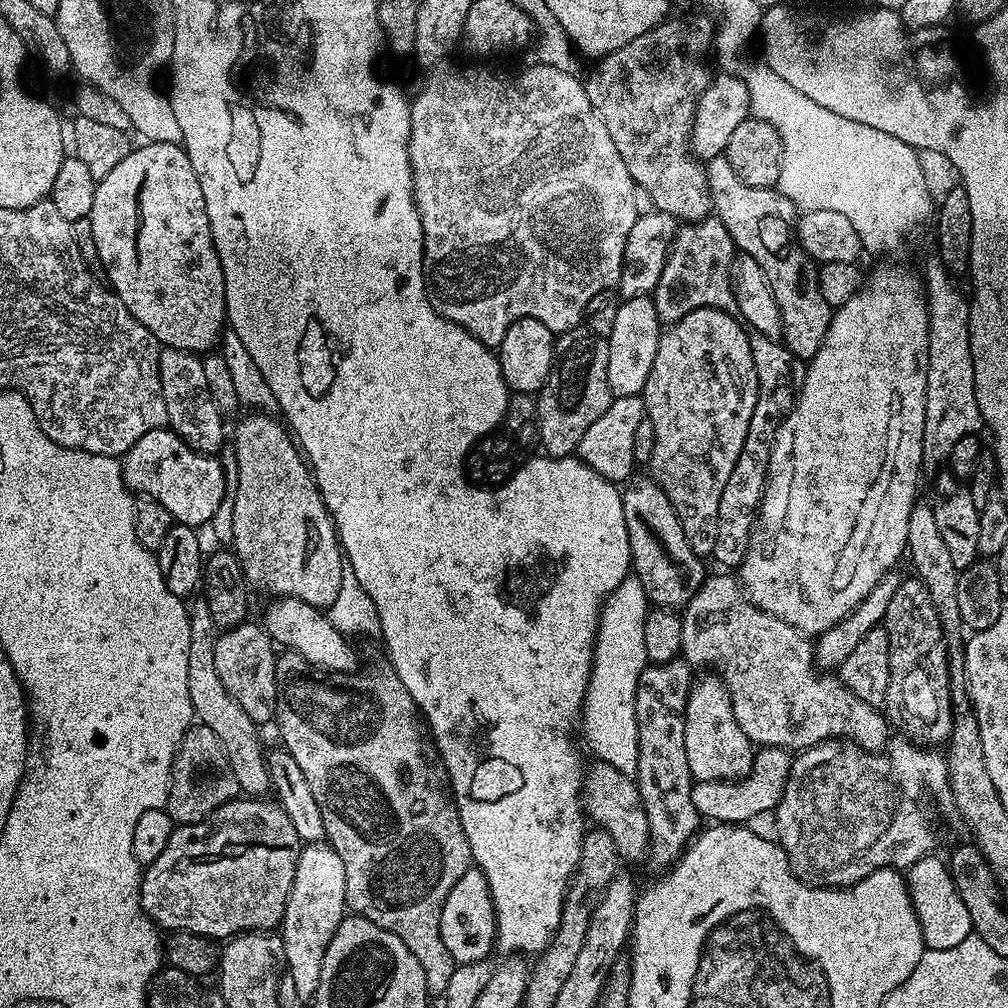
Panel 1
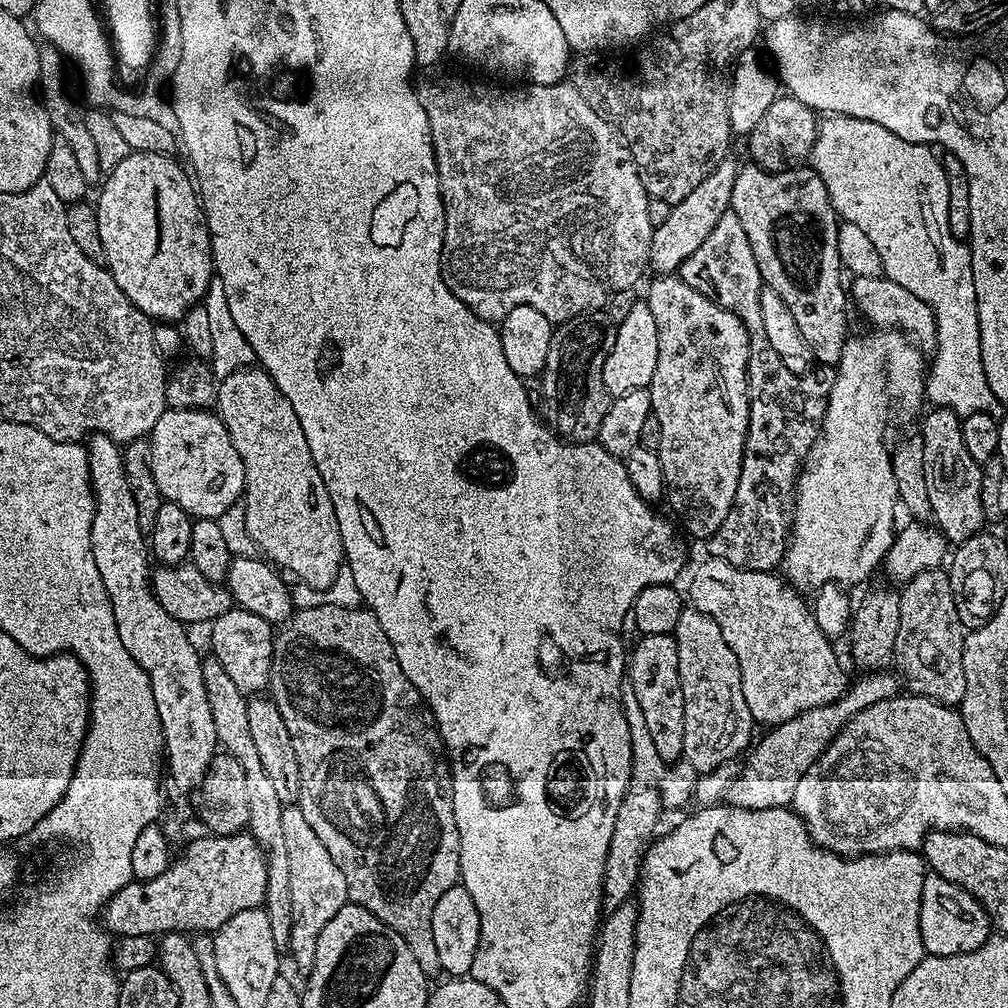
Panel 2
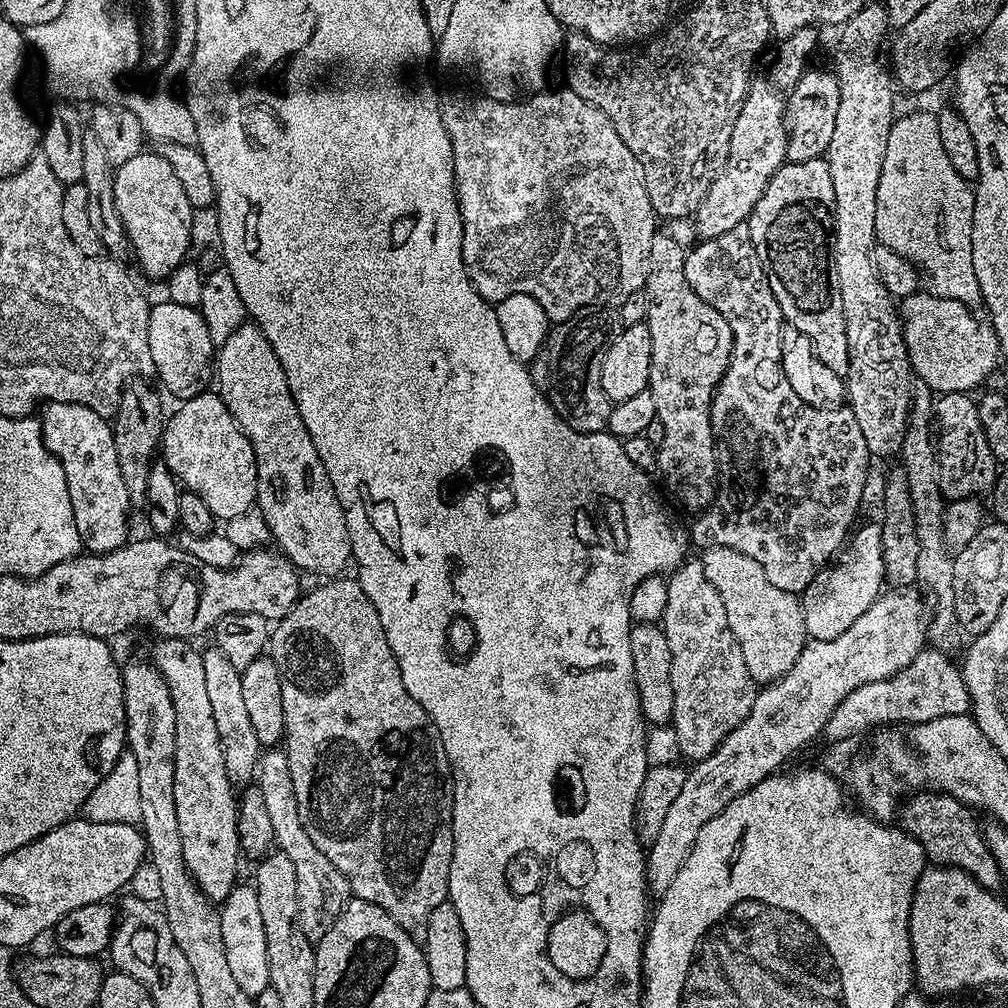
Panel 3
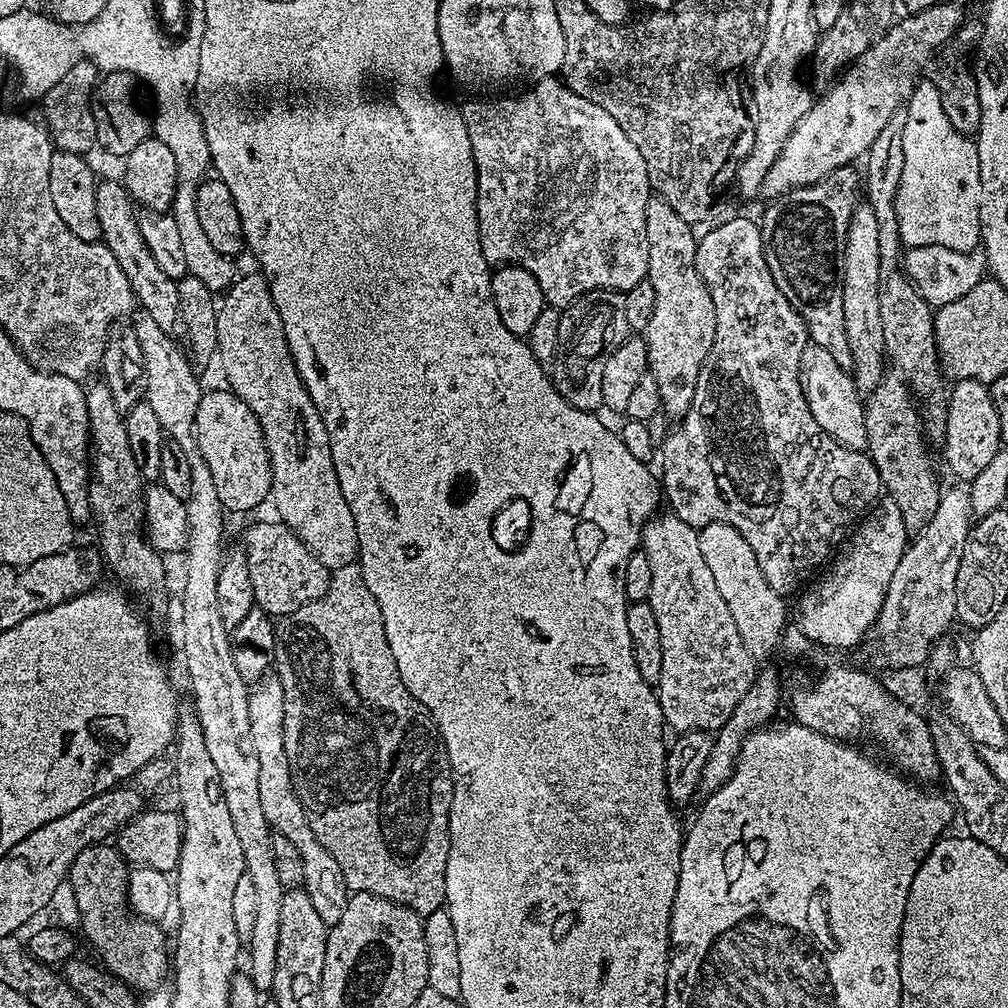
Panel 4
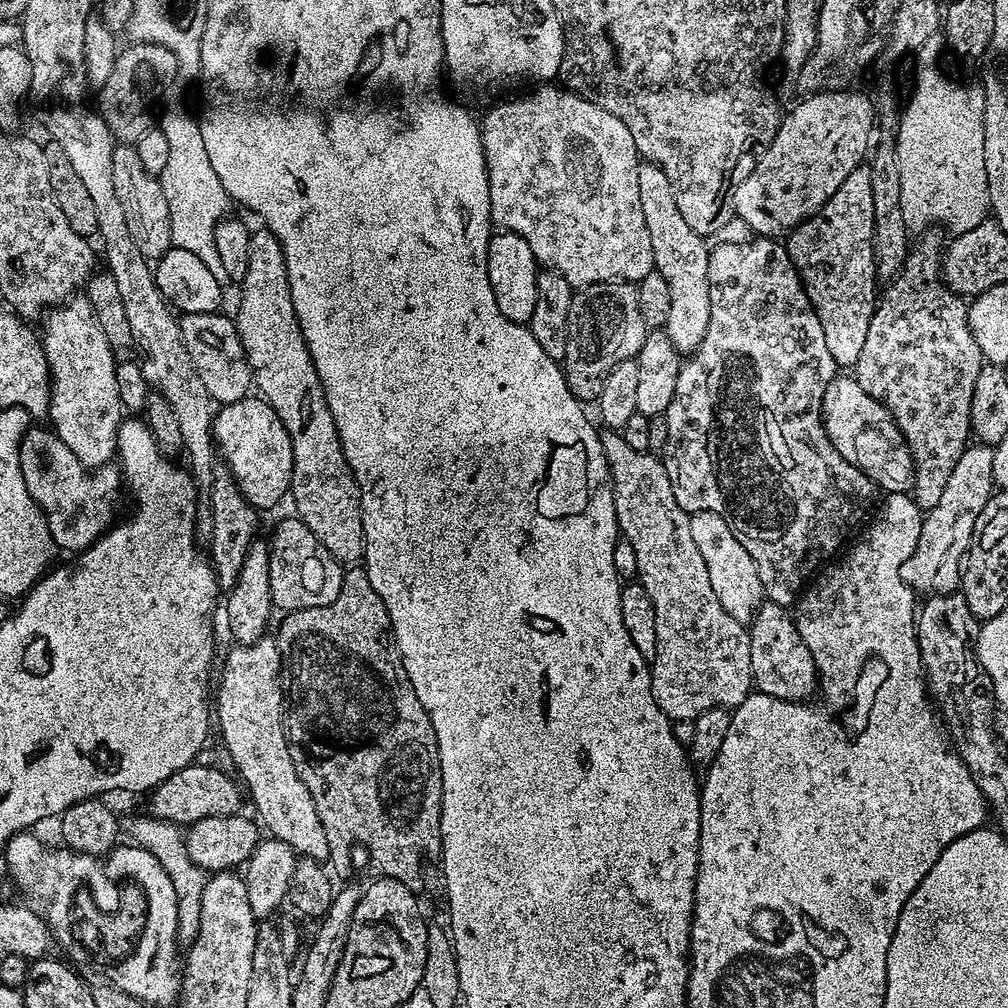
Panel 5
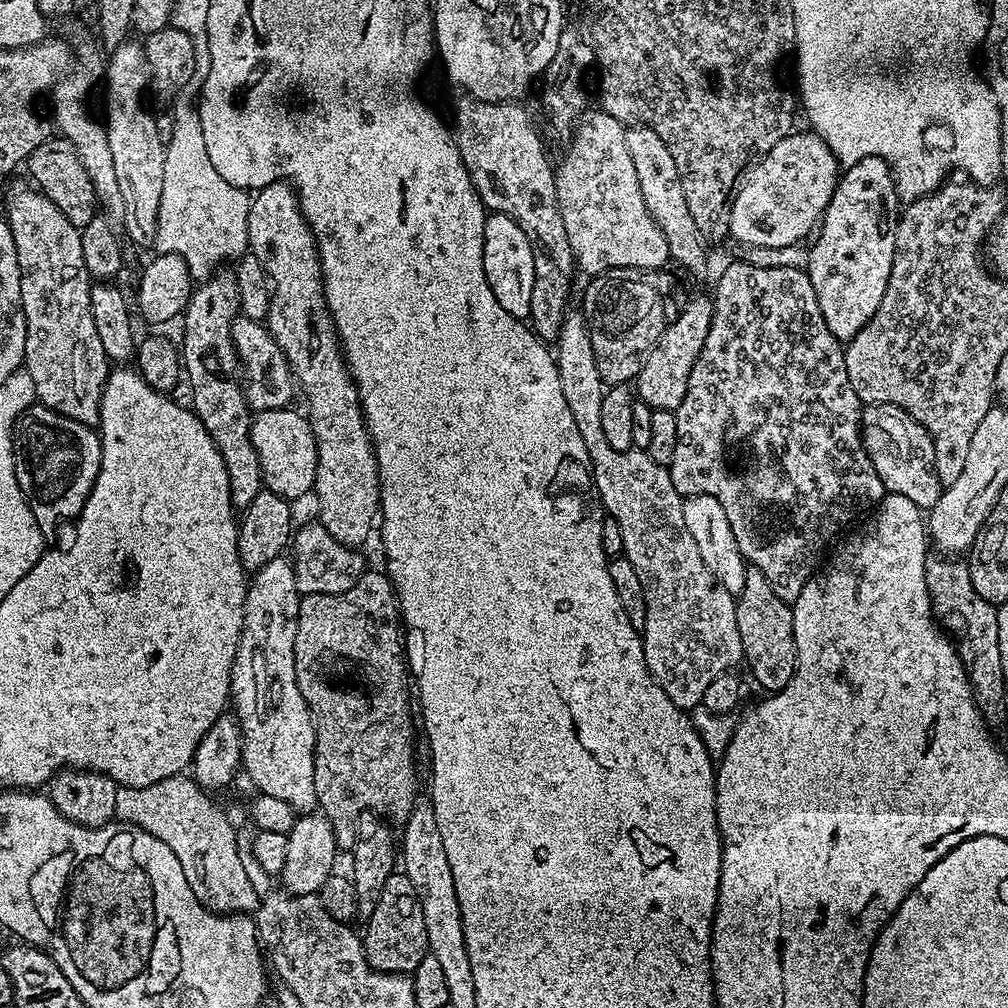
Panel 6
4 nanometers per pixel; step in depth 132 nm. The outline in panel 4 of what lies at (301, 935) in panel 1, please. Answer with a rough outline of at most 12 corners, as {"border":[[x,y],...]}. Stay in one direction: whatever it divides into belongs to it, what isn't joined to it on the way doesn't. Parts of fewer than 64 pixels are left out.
{"border":[[282,682],[248,694],[258,791],[273,833],[302,854],[304,893],[334,925],[348,905],[338,862],[314,838],[284,745]]}

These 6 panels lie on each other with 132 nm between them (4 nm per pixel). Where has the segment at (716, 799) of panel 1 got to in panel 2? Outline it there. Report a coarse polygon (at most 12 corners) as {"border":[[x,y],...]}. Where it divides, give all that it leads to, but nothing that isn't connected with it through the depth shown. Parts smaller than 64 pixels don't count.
{"border":[[865,671],[833,704],[769,727],[727,803],[789,807],[802,774],[858,710],[897,695]]}

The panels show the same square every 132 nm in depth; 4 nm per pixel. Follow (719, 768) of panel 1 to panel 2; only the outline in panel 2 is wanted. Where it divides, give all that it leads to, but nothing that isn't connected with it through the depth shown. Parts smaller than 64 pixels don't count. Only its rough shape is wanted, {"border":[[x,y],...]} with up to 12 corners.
{"border":[[691,606],[674,635],[683,759],[698,774],[753,743],[738,658]]}

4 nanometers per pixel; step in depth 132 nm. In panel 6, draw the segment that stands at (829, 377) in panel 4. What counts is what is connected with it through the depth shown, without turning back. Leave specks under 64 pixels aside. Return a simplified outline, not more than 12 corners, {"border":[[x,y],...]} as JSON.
{"border":[[893,404],[862,412],[885,493],[938,502],[930,434]]}

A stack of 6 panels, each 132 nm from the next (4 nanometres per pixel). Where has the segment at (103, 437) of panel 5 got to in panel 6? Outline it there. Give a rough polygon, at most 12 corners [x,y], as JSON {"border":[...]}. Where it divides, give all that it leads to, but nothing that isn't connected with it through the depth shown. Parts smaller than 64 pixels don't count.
{"border":[[35,187],[6,219],[44,407],[99,425],[110,361],[81,229]]}

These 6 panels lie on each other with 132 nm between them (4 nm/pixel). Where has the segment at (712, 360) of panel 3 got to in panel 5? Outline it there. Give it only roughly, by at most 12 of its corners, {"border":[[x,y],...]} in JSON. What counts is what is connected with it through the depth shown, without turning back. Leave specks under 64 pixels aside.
{"border":[[641,163],[638,194],[655,271],[670,288],[664,324],[681,354],[710,326],[705,237],[670,178]]}

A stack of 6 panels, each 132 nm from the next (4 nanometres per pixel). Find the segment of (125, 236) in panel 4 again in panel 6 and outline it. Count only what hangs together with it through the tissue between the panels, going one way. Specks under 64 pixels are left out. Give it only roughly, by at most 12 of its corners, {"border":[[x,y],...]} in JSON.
{"border":[[237,315],[232,341],[249,409],[289,407],[292,368],[261,321]]}

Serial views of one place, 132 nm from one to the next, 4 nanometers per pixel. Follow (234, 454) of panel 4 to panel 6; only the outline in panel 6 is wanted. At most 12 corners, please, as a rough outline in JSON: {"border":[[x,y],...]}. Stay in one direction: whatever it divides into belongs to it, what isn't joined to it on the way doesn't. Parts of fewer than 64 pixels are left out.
{"border":[[255,413],[250,438],[264,488],[289,502],[313,491],[308,417]]}

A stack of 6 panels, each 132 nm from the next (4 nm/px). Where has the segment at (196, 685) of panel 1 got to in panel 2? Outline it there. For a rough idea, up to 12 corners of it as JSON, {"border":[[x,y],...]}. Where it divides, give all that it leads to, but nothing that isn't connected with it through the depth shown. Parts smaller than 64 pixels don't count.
{"border":[[203,657],[219,747],[246,774],[247,831],[266,864],[262,905],[277,948],[292,929],[278,798],[250,734],[245,693]]}

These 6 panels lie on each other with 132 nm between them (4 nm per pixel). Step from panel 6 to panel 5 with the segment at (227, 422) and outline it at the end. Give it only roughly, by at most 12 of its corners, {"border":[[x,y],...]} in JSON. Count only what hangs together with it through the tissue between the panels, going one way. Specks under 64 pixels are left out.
{"border":[[227,464],[214,466],[210,560],[221,589],[238,582],[261,513]]}

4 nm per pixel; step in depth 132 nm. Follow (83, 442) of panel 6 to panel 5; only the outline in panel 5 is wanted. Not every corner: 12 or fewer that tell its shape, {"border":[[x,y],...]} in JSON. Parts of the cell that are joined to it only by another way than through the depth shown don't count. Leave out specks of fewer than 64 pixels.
{"border":[[29,427],[22,478],[55,547],[79,554],[117,519],[121,481],[51,427]]}

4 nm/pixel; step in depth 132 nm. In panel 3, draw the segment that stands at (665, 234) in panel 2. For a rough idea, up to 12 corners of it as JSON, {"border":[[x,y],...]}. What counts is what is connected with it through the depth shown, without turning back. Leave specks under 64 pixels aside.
{"border":[[753,83],[694,213],[700,240],[745,223],[788,160],[785,97]]}

